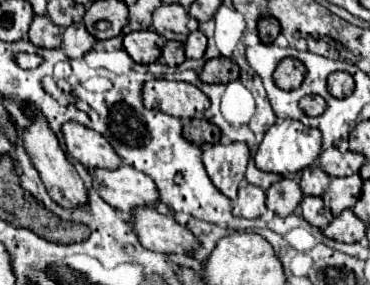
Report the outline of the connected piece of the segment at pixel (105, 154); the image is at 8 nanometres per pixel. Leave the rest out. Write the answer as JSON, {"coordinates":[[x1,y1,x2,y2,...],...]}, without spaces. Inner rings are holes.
{"coordinates":[[75,121,65,123,61,131,67,145,67,153,77,161,81,161,87,169,93,167,117,169,121,165,119,155,113,151,109,141,101,133]]}

